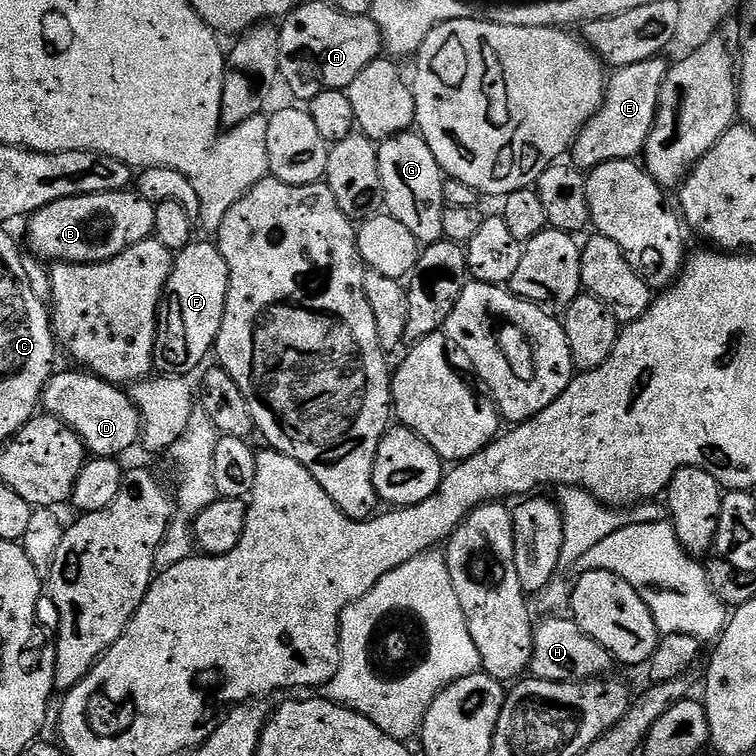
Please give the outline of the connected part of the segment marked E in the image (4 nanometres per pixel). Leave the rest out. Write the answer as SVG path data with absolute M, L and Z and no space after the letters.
M664 58L634 62L634 66L617 68L607 77L604 101L578 133L570 149L570 160L581 170L597 168L602 162L636 160L643 153L646 138L654 126L658 94L666 78L669 61Z

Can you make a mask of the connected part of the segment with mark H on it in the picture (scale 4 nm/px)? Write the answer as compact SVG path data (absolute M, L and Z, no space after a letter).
M549 615L535 625L532 633L532 663L530 672L537 680L566 682L594 680L603 677L614 667L612 655L594 638L590 638L571 618Z

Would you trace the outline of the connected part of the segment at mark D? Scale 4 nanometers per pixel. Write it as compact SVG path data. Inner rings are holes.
M75 370L76 372L57 371L48 379L48 385L40 396L40 403L47 415L58 418L70 430L78 434L78 438L84 443L85 449L96 458L120 458L123 452L128 452L137 446L138 437L141 435L140 416L131 404L127 391L123 387L110 384L106 380L93 376L87 370Z

